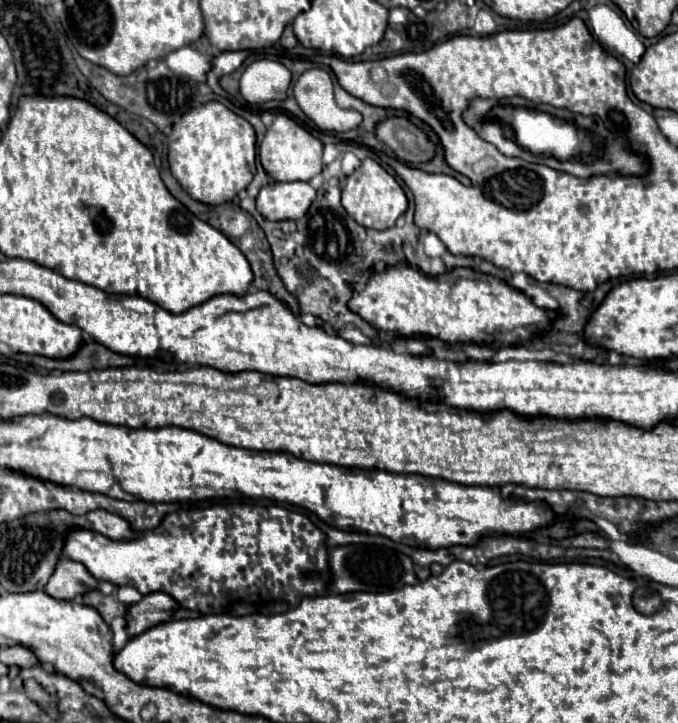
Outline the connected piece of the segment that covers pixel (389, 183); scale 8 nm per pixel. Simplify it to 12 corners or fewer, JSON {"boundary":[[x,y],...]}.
{"boundary":[[372,158],[348,176],[342,206],[386,230],[406,212],[400,184]]}

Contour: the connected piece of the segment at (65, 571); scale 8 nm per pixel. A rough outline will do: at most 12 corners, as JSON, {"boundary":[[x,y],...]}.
{"boundary":[[60,556],[46,594],[72,600],[96,590],[82,564]]}

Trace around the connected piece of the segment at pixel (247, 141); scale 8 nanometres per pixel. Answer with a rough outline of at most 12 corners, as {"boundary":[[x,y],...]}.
{"boundary":[[220,102],[168,136],[174,178],[194,200],[252,182],[254,128]]}

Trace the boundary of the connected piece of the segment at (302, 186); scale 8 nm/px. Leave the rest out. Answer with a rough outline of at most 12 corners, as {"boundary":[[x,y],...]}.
{"boundary":[[274,182],[256,208],[270,220],[298,220],[316,198],[308,182]]}

